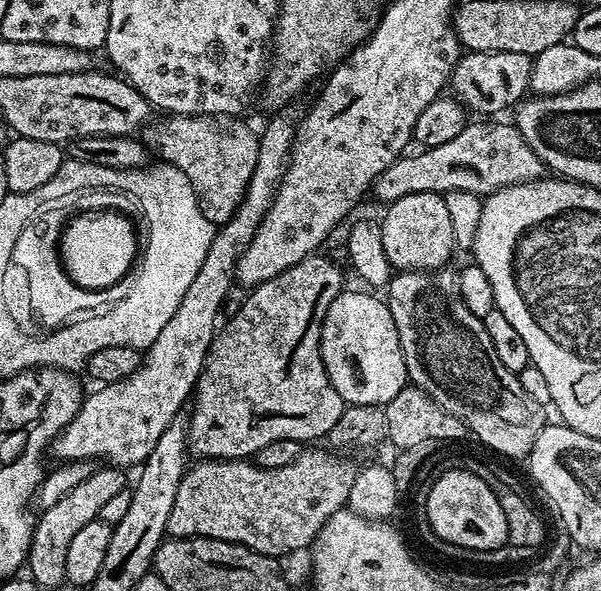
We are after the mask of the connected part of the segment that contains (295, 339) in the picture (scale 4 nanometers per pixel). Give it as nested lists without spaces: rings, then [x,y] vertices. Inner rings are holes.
[[[319,256],[301,259],[301,263],[281,271],[281,275],[254,286],[248,292],[251,294],[240,303],[239,310],[227,322],[222,322],[211,340],[207,361],[189,405],[187,443],[196,458],[251,459],[259,454],[261,447],[269,447],[269,443],[277,443],[277,439],[315,443],[318,437],[319,440],[326,438],[333,423],[341,419],[345,403],[325,371],[319,340],[325,311],[329,311],[329,303],[344,292],[345,285],[342,271],[329,258]]]

